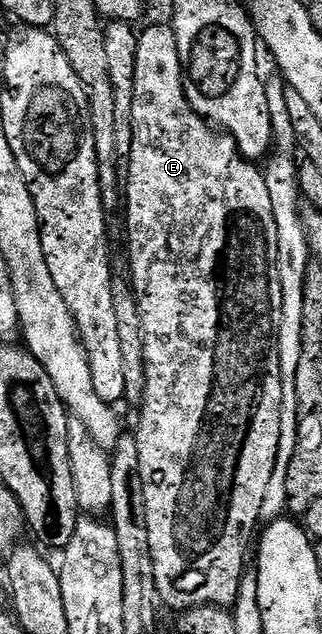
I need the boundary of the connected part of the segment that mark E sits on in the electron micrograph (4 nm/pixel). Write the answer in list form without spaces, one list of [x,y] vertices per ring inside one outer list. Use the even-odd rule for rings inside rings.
[[[170,25],[164,27],[147,27],[138,32],[139,44],[137,45],[137,73],[135,74],[135,92],[133,93],[133,145],[131,155],[125,160],[125,211],[127,207],[127,227],[135,234],[135,279],[133,290],[139,301],[139,312],[143,317],[143,332],[145,333],[145,353],[147,361],[147,381],[145,383],[145,397],[141,404],[143,412],[139,415],[139,431],[134,434],[141,449],[141,481],[145,489],[145,513],[149,521],[149,549],[153,553],[153,569],[157,573],[157,589],[160,600],[171,607],[176,607],[176,612],[182,613],[189,607],[200,607],[206,603],[214,603],[216,607],[234,608],[238,601],[239,587],[247,566],[247,550],[252,550],[253,540],[257,535],[257,528],[263,519],[263,506],[269,498],[273,486],[271,478],[275,475],[275,462],[279,459],[279,442],[283,439],[283,370],[279,360],[279,326],[283,320],[283,286],[279,276],[279,250],[277,249],[277,221],[273,217],[273,200],[269,197],[269,185],[265,185],[263,171],[252,160],[239,151],[239,145],[234,136],[222,129],[216,129],[202,115],[198,115],[187,99],[187,91],[183,88],[183,62],[177,49],[175,29]]]

